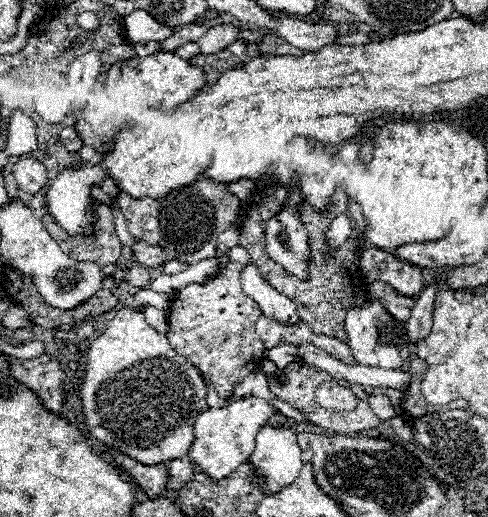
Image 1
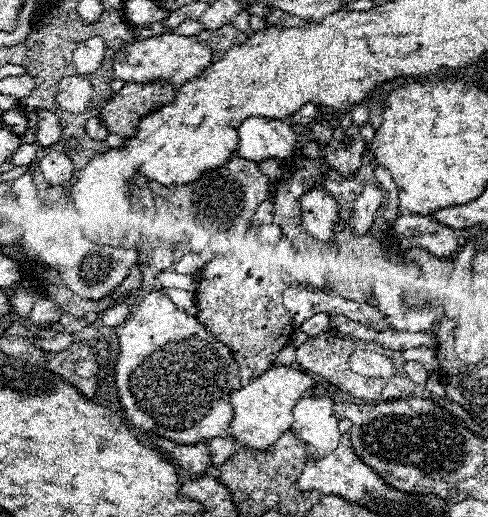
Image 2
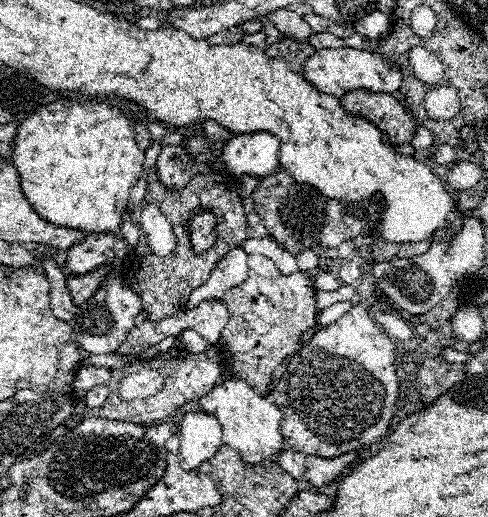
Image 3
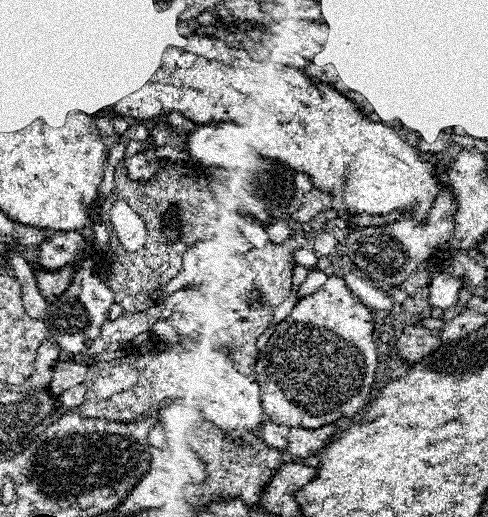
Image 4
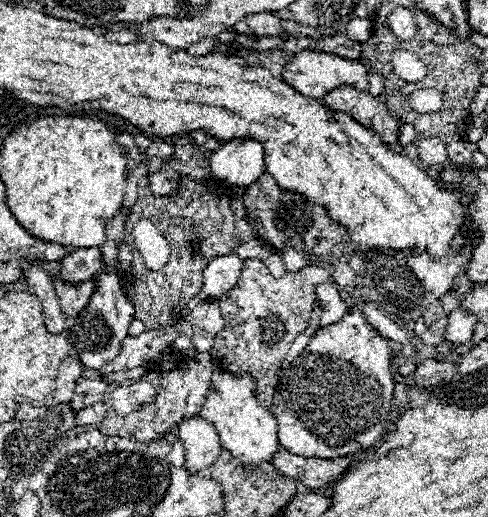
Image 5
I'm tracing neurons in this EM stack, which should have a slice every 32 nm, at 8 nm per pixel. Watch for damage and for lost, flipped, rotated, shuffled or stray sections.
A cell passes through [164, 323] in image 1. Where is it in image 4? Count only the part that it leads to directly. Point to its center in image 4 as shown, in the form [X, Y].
[317, 280]

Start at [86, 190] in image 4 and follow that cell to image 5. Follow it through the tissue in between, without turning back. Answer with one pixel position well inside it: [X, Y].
[65, 176]

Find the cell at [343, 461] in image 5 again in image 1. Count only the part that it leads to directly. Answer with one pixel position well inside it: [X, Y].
[153, 479]

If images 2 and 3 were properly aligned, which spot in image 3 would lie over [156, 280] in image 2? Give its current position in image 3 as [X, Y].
[355, 295]

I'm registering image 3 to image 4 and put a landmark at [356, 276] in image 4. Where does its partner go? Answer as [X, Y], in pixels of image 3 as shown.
[379, 305]

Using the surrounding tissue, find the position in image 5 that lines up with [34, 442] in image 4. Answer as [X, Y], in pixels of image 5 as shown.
[55, 459]

